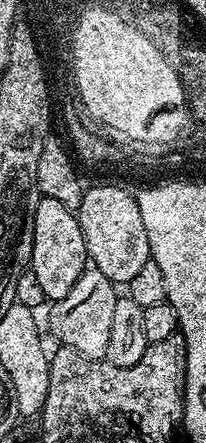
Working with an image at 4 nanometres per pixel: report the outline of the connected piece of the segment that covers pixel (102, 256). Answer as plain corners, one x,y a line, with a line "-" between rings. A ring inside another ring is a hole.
116,184
88,186
75,214
82,226
82,238
86,242
91,267
102,270
112,284
128,285
130,278
137,276
150,259
146,225
142,223
135,195

